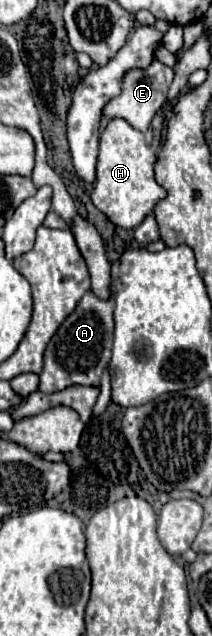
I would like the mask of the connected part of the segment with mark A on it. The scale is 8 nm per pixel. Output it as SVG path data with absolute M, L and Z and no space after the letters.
M91 291L83 295L75 311L61 323L61 327L45 349L45 367L41 371L39 391L55 393L69 385L99 385L103 369L111 359L113 311L113 297L99 299L97 295L91 295Z

